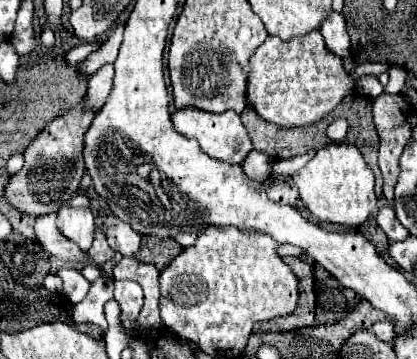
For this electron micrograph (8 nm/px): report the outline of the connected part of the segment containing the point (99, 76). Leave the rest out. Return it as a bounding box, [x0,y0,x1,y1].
[83,64,113,112]

